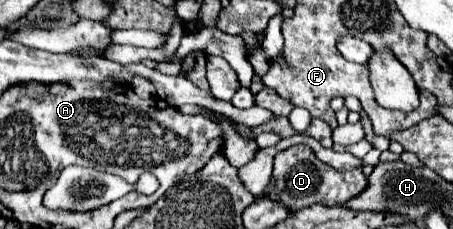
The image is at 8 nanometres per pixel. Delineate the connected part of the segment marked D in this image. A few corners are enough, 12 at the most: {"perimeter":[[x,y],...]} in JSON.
{"perimeter":[[307,145],[277,153],[265,197],[293,211],[345,203],[367,187]]}

